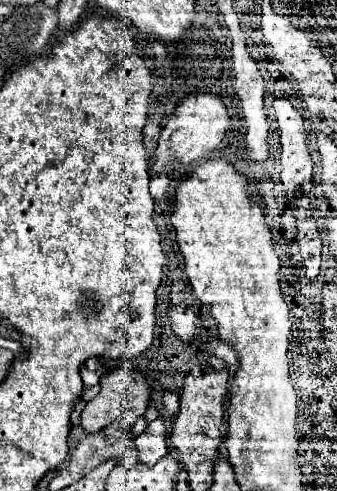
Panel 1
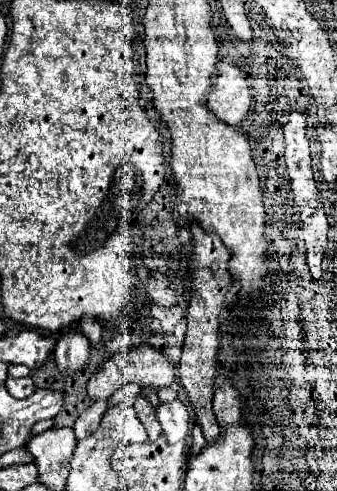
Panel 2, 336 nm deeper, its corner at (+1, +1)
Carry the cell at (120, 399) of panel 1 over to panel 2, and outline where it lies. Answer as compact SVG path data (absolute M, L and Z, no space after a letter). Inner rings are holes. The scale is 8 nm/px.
M140 347L140 349L124 351L124 353L118 353L114 357L110 357L98 369L98 373L90 377L86 393L88 393L90 401L100 401L100 399L110 399L126 383L138 383L142 389L160 391L160 389L168 387L172 381L174 381L174 367L172 367L172 363L162 353L158 353L156 349L152 349L152 347Z

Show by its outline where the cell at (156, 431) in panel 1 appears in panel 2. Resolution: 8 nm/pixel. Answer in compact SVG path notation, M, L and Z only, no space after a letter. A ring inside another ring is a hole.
M180 401L158 405L156 419L160 421L162 433L166 435L168 443L178 443L178 441L186 439L190 417L188 417L186 407Z

